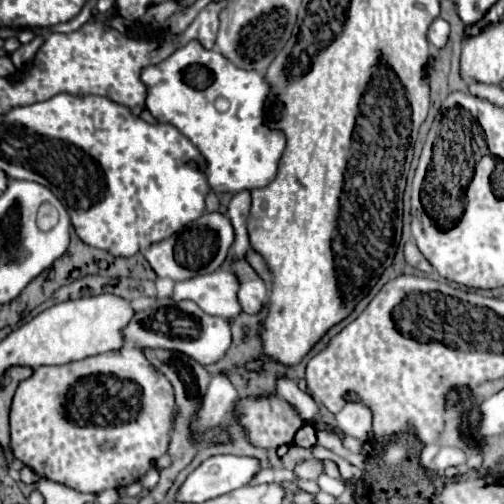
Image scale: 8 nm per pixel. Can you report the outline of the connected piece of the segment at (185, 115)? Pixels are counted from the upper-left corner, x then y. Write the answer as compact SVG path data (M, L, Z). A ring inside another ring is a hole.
M189 41L165 61L145 67L141 81L147 87L149 113L161 123L175 125L199 149L201 161L189 161L189 165L203 169L215 193L265 187L275 179L285 137L279 129L267 129L263 121L263 105L271 85L261 73L239 69L221 53L205 49L199 41ZM217 99L225 99L229 105L217 109Z

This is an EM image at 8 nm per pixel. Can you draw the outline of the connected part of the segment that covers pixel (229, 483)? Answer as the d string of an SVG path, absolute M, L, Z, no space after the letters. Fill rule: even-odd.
M217 455L203 461L183 485L177 489L173 501L183 503L203 503L215 499L223 493L243 487L259 471L257 459Z

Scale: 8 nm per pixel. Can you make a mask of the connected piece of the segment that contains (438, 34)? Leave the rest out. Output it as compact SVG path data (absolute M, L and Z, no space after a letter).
M437 17L431 27L429 27L429 33L427 33L427 39L431 45L435 45L437 49L441 49L445 43L447 43L447 37L449 37L449 23L441 17Z

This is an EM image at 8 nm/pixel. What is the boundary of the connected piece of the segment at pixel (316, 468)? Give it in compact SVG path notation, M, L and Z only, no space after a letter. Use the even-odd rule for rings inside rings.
M301 461L297 463L297 467L293 469L293 473L301 479L317 479L319 473L323 471L321 461Z

